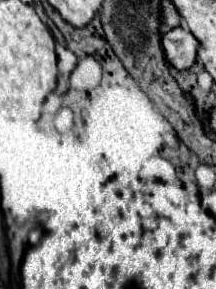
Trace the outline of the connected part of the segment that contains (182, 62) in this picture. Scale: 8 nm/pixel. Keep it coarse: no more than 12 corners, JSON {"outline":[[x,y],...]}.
{"outline":[[178,26],[162,36],[166,60],[190,70],[200,42]]}

